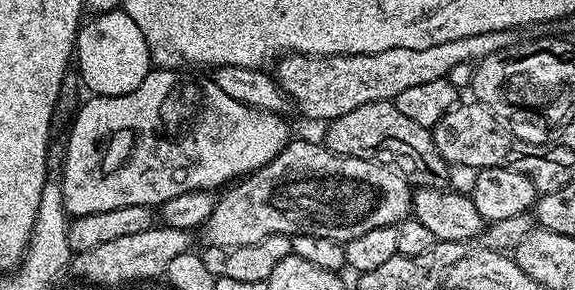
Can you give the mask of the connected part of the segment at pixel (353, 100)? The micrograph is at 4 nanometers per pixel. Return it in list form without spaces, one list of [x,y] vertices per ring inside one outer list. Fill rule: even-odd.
[[[524,29],[496,30],[495,32],[479,32],[479,36],[463,36],[463,40],[447,40],[447,44],[435,44],[431,48],[387,48],[387,52],[374,54],[294,54],[286,53],[276,63],[275,77],[277,83],[283,88],[290,103],[297,106],[309,118],[314,118],[320,124],[328,124],[334,118],[347,116],[347,112],[355,112],[355,108],[363,108],[363,104],[372,102],[393,102],[399,92],[418,84],[427,84],[431,80],[448,78],[451,68],[458,64],[478,63],[503,48],[517,46],[526,41],[527,34]]]

